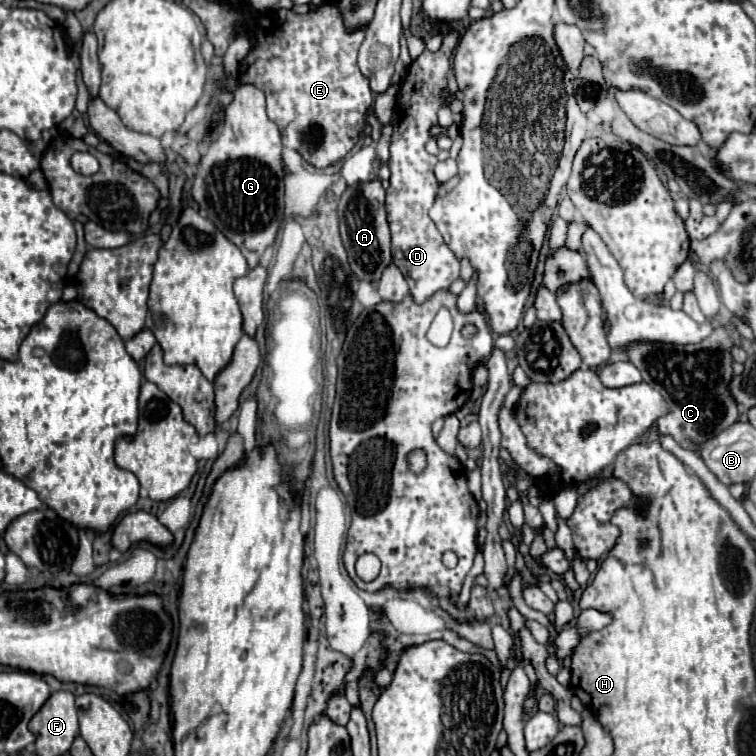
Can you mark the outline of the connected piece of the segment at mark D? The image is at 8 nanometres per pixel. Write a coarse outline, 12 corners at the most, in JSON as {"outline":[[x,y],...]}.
{"outline":[[461,34],[412,61],[390,141],[392,263],[424,303],[460,263],[424,145]]}

